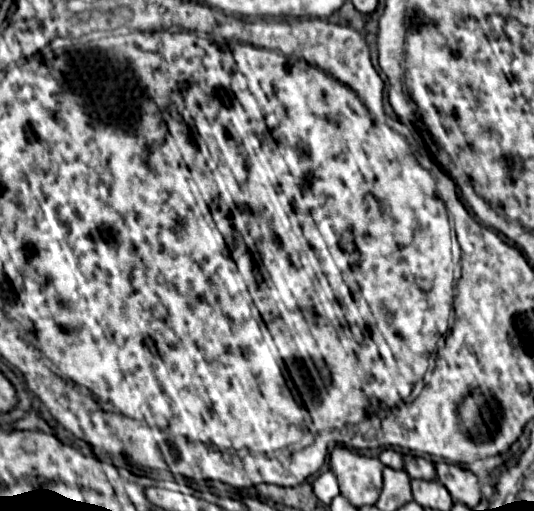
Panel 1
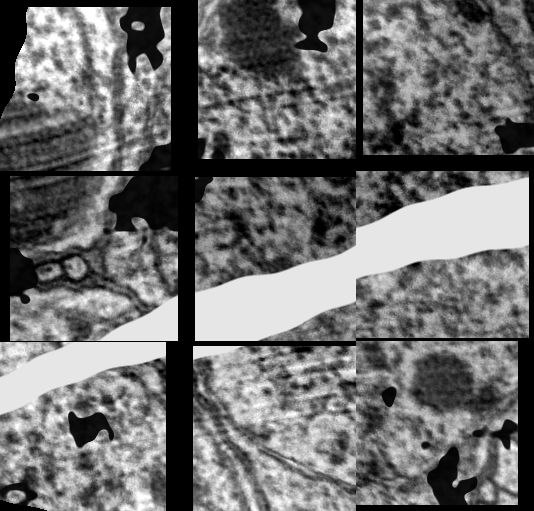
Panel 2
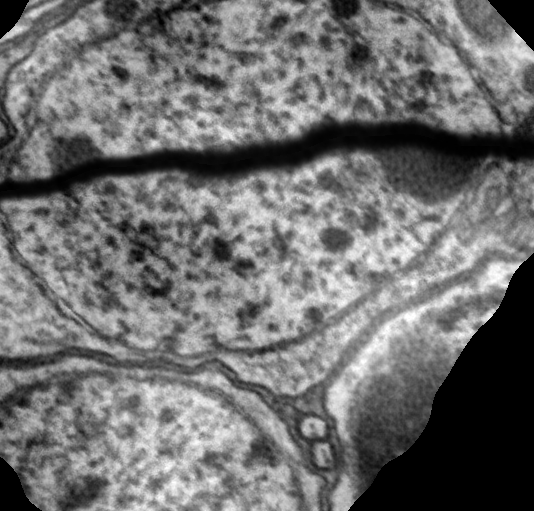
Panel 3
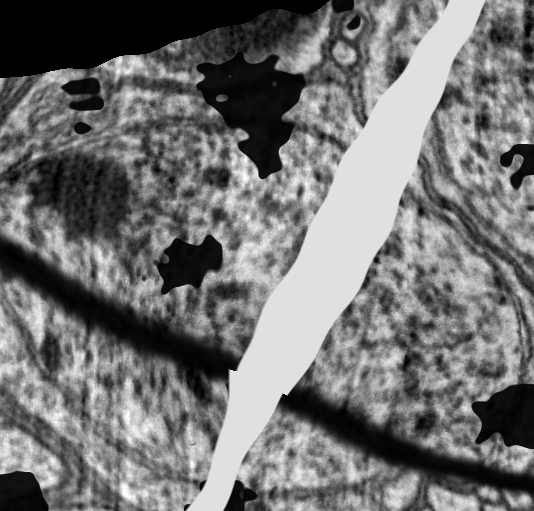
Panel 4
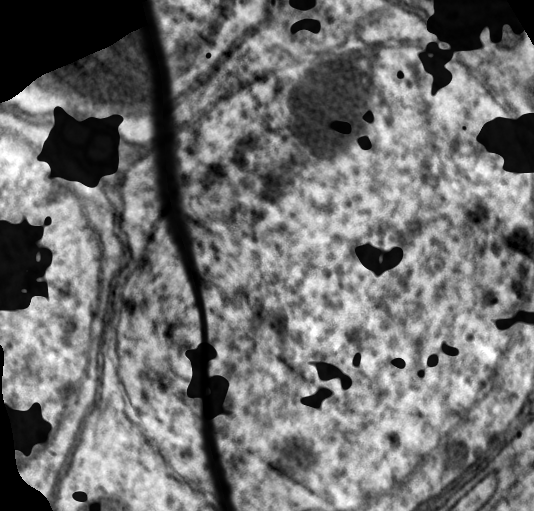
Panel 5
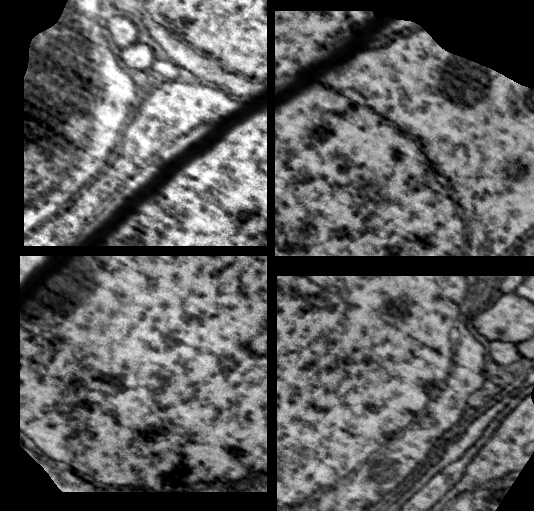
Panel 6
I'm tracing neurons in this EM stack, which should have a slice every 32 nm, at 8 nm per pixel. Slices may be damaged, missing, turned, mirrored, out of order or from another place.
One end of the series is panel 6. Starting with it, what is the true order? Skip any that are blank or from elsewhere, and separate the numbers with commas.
6, 5, 3, 1, 4, 2

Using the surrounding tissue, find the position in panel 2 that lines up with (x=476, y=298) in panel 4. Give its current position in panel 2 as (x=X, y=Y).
(x=270, y=415)

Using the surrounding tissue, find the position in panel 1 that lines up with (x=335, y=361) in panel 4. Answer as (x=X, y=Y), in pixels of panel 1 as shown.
(x=286, y=258)

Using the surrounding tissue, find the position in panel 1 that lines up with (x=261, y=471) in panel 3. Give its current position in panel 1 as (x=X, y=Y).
(x=430, y=8)

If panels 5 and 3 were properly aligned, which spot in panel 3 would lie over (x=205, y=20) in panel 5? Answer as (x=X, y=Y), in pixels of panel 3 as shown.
(x=479, y=312)

